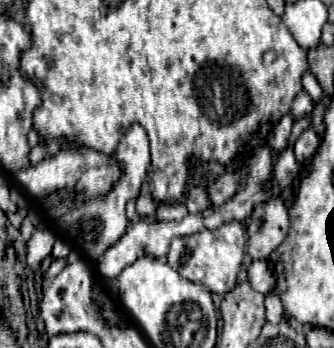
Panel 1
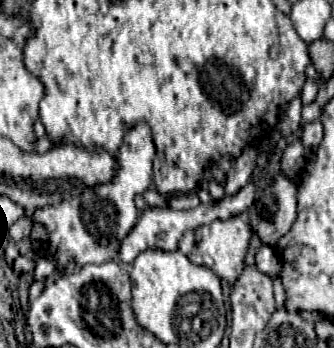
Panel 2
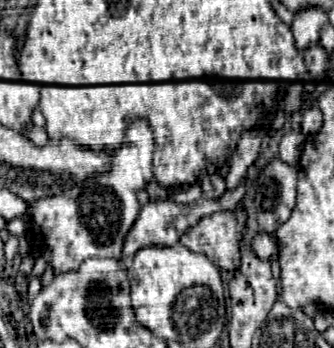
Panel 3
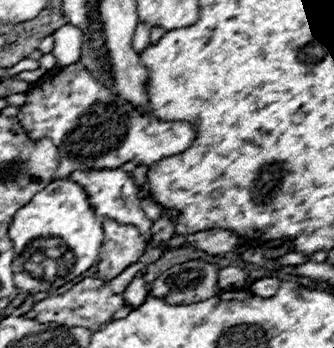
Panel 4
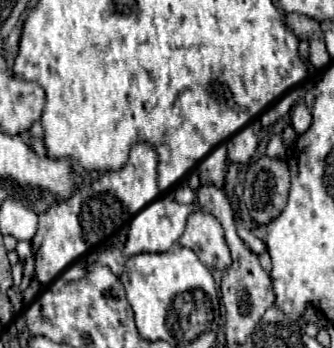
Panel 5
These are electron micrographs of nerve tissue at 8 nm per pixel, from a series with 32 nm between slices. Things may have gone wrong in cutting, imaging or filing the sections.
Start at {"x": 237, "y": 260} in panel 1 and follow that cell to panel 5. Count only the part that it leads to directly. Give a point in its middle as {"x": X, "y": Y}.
{"x": 204, "y": 234}

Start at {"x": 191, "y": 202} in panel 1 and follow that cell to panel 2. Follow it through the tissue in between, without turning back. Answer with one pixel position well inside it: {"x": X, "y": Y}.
{"x": 209, "y": 193}

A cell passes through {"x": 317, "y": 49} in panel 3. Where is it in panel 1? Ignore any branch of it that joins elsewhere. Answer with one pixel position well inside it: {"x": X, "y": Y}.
{"x": 324, "y": 60}

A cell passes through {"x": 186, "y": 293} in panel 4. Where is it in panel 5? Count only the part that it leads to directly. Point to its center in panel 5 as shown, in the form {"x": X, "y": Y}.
{"x": 267, "y": 183}

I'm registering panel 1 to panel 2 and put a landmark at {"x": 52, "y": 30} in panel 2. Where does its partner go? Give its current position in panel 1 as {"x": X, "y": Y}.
{"x": 44, "y": 38}

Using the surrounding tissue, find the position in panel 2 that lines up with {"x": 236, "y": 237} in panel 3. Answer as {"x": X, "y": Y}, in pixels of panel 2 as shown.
{"x": 236, "y": 246}

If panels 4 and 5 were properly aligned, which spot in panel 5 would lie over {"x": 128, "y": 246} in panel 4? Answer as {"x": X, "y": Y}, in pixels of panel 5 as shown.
{"x": 208, "y": 230}

